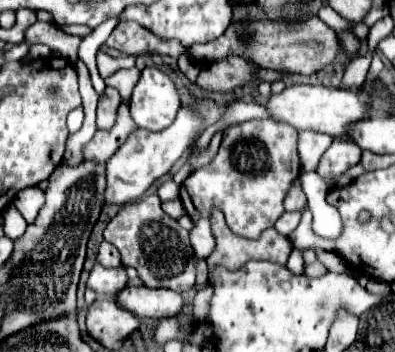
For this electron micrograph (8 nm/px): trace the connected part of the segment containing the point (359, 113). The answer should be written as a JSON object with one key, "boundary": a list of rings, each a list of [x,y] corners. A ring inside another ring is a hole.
{"boundary":[[[292,85],[286,87],[278,95],[270,95],[264,103],[266,111],[272,115],[274,121],[288,123],[294,129],[312,129],[318,133],[326,133],[332,137],[342,137],[346,133],[346,125],[368,119],[370,107],[360,101],[360,97],[354,91],[346,89],[334,89],[334,87],[312,87],[312,85]]]}

